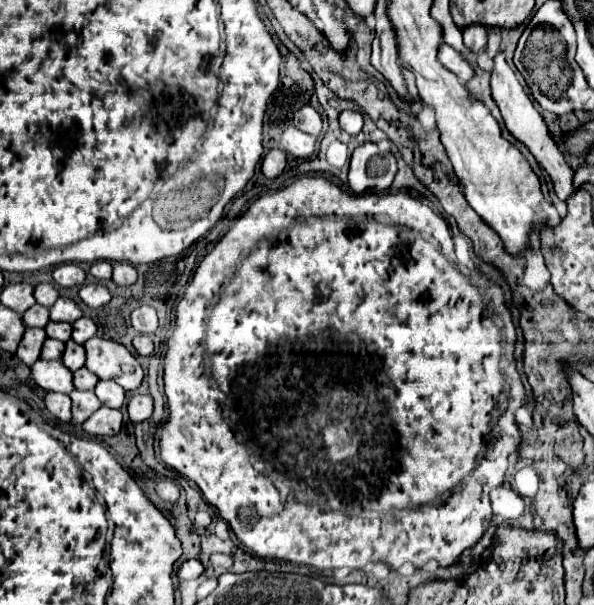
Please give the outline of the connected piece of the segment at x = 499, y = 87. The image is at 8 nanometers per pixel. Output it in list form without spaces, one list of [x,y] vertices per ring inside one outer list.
[[[500,50],[500,52],[494,56],[494,70],[492,70],[492,80],[490,80],[490,84],[492,84],[492,98],[496,98],[496,104],[498,104],[498,108],[500,108],[500,112],[502,112],[502,118],[504,118],[504,122],[506,122],[506,128],[510,130],[510,134],[512,134],[516,140],[520,140],[520,142],[534,154],[534,158],[540,162],[540,166],[542,166],[542,168],[548,172],[548,176],[552,178],[556,196],[558,196],[562,202],[566,202],[572,194],[578,192],[578,190],[574,188],[574,182],[572,182],[574,172],[572,172],[572,168],[568,166],[568,162],[564,160],[564,154],[562,154],[562,150],[558,148],[558,144],[552,140],[550,132],[548,132],[548,126],[546,126],[546,122],[542,120],[540,112],[534,108],[532,100],[528,98],[528,94],[526,94],[524,88],[520,86],[516,74],[514,74],[514,72],[510,70],[510,66],[506,64],[506,60],[504,60],[504,50]]]

